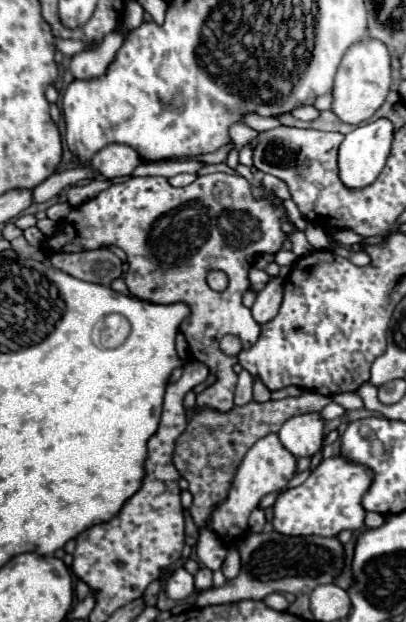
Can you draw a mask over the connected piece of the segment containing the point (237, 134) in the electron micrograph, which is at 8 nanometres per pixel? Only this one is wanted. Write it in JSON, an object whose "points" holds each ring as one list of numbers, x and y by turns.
{"points":[[234,123,232,127,230,127,230,139,236,143,236,149,242,149,250,139,254,139,258,133,254,131,254,129,250,129,250,127,246,127,246,125,242,125,242,123]]}

